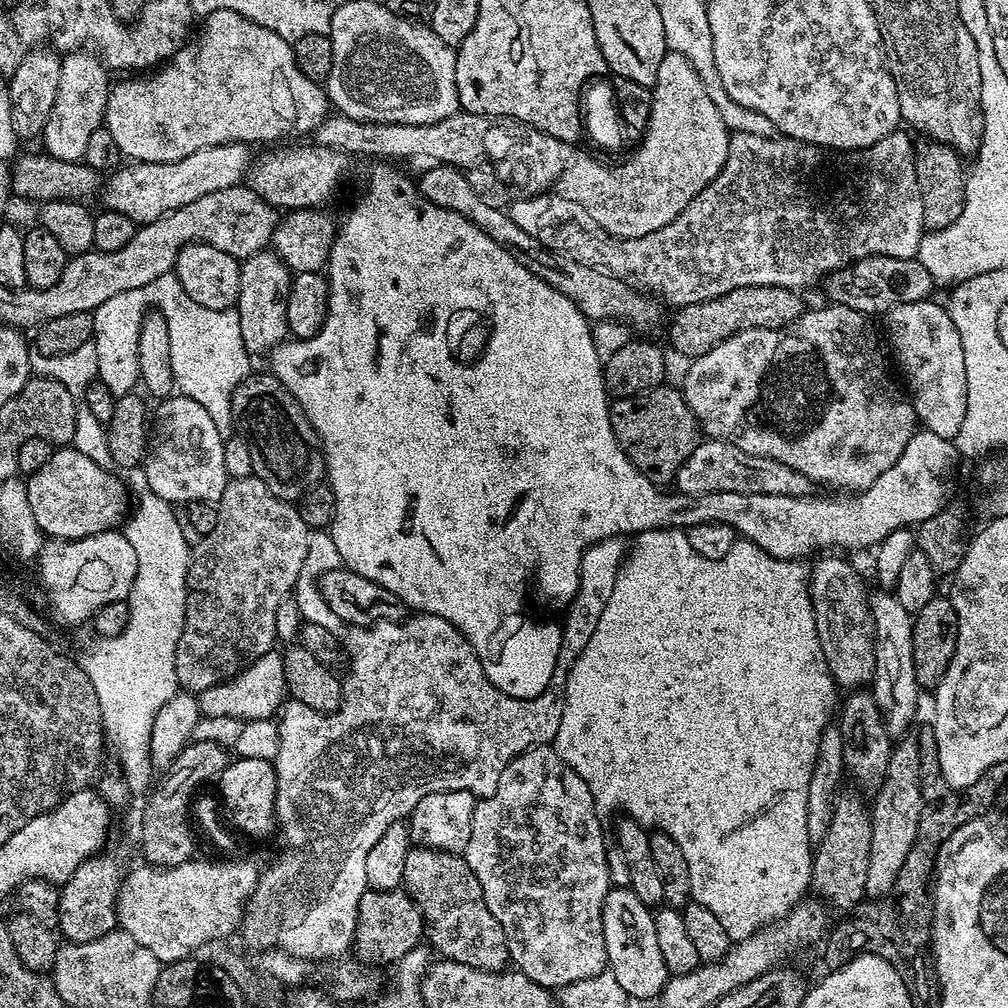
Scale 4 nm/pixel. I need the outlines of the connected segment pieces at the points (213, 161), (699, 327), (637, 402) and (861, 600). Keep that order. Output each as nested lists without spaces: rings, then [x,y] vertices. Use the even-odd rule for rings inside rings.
[[[219,144],[194,150],[194,154],[186,154],[178,162],[125,163],[107,177],[102,192],[103,207],[109,212],[126,214],[138,226],[149,224],[162,218],[162,214],[186,206],[186,202],[195,202],[206,194],[214,194],[214,190],[226,190],[241,183],[252,167],[252,151],[246,144]]]
[[[742,286],[713,300],[698,302],[696,305],[677,307],[674,312],[676,317],[673,318],[672,325],[668,328],[668,340],[672,343],[674,351],[681,352],[682,355],[688,356],[687,358],[695,358],[706,354],[706,350],[710,350],[718,342],[722,342],[742,330],[780,328],[783,324],[789,324],[794,318],[798,318],[806,311],[806,304],[803,304],[800,298],[802,296],[799,291],[790,289],[775,288],[774,286]]]
[[[661,386],[640,392],[637,396],[622,396],[608,405],[610,426],[632,465],[653,481],[671,481],[682,462],[694,454],[696,445],[701,443],[700,425],[686,406],[684,393],[679,387]]]
[[[824,554],[816,565],[811,565],[808,592],[816,610],[818,642],[830,674],[843,687],[845,684],[848,690],[856,690],[874,670],[874,630],[872,612],[868,608],[870,594],[864,590],[855,566],[840,556],[843,555]]]

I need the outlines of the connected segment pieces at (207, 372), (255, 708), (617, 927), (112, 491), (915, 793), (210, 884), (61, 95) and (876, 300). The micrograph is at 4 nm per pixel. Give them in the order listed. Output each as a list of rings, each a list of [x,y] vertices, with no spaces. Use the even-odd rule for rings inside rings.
[[[175,271],[162,274],[154,283],[138,290],[122,290],[122,294],[114,294],[114,298],[102,302],[102,306],[91,313],[92,340],[98,350],[98,379],[114,397],[129,395],[135,389],[132,387],[137,387],[140,379],[139,330],[145,313],[151,308],[160,312],[166,320],[175,387],[184,391],[196,403],[193,405],[208,417],[208,423],[217,437],[233,435],[232,395],[250,374],[250,353],[242,342],[238,314],[235,308],[219,312],[198,306],[198,302],[194,302],[194,298],[182,290],[182,282],[178,282]]]
[[[273,648],[243,671],[199,693],[199,711],[208,717],[234,717],[242,721],[271,719],[283,705],[285,687],[282,652]]]
[[[621,886],[621,888],[609,887],[606,898],[602,902],[602,934],[606,938],[606,950],[608,951],[607,971],[614,974],[617,989],[633,1001],[655,1001],[670,977],[662,953],[658,950],[653,915],[653,909],[649,905],[642,903],[638,898],[638,894],[634,894],[632,889],[627,886]]]
[[[71,446],[57,447],[46,462],[46,466],[42,466],[42,470],[31,473],[27,477],[28,511],[36,520],[37,528],[45,537],[57,540],[81,540],[84,536],[93,536],[99,532],[115,529],[129,515],[130,496],[125,485],[121,481],[120,485],[111,476],[112,474],[109,469],[98,466],[98,462],[86,458],[86,454],[82,454],[77,448]]]
[[[900,738],[895,741],[890,762],[886,762],[886,778],[882,786],[875,792],[870,800],[870,815],[872,829],[870,830],[870,870],[866,870],[865,893],[869,897],[879,898],[887,896],[894,884],[894,878],[898,878],[898,870],[902,870],[902,862],[906,862],[906,854],[915,848],[916,836],[920,832],[920,818],[922,815],[922,796],[920,800],[920,783],[922,777],[918,772],[918,746],[916,740]]]
[[[193,858],[182,862],[173,868],[157,868],[147,862],[140,862],[137,868],[127,869],[126,875],[120,882],[120,893],[116,899],[116,919],[119,927],[126,933],[130,934],[130,938],[134,938],[134,942],[138,942],[138,946],[146,946],[146,950],[150,950],[150,954],[154,954],[154,958],[158,958],[161,965],[174,963],[175,960],[182,960],[193,955],[198,946],[202,946],[204,942],[210,942],[211,939],[220,939],[227,941],[232,931],[241,927],[244,919],[245,911],[248,907],[248,899],[252,896],[254,886],[260,881],[261,869],[255,868],[248,860],[216,860],[211,864],[208,860],[199,860]]]
[[[88,50],[69,51],[61,59],[61,80],[53,109],[42,131],[43,151],[59,160],[83,161],[90,134],[104,123],[104,111],[110,87],[109,69],[100,56]]]
[[[872,256],[855,261],[843,271],[837,271],[831,277],[832,289],[828,300],[833,304],[845,304],[865,314],[872,312],[887,313],[889,308],[906,302],[922,302],[933,295],[934,281],[930,270],[922,266],[917,259],[895,260],[892,257]]]

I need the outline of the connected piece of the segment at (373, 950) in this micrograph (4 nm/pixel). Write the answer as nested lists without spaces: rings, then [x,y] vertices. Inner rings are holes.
[[[403,890],[367,891],[360,899],[360,915],[356,922],[355,959],[369,965],[395,965],[410,950],[420,947],[426,936],[426,925],[420,908]]]

